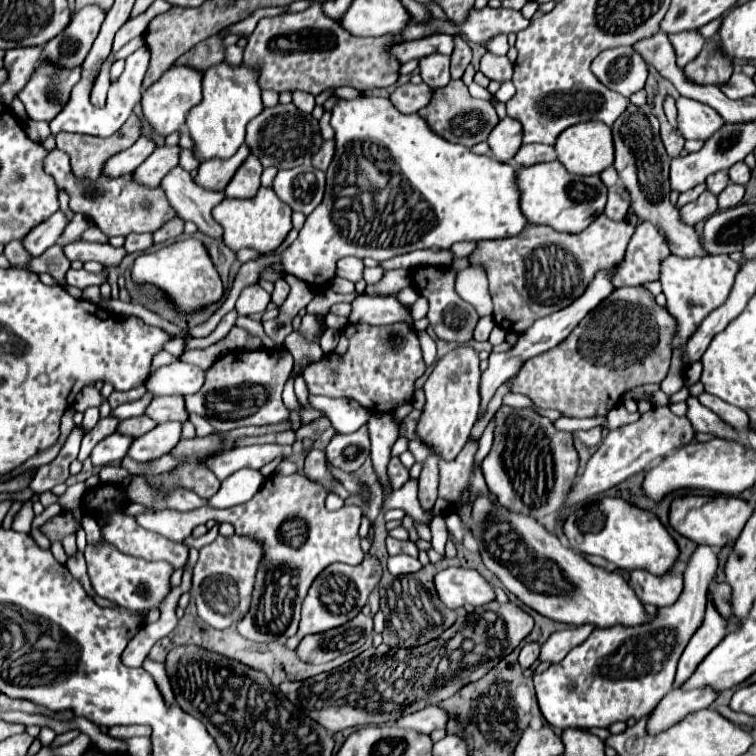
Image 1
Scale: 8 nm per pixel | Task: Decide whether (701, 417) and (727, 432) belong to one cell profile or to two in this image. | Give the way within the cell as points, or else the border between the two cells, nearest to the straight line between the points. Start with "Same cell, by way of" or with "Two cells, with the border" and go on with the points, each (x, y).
Same cell, by way of (714, 425)

